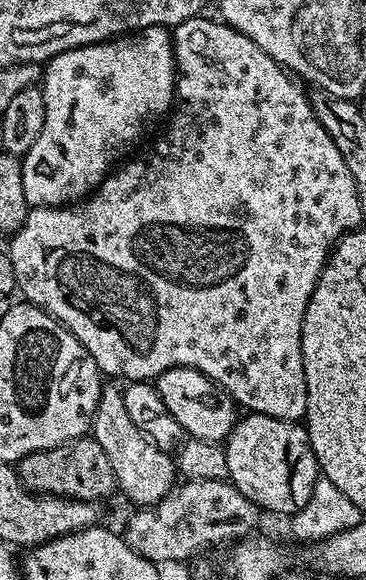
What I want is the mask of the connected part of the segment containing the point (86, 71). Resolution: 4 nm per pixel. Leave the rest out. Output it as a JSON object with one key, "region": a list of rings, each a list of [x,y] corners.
{"region":[[[152,25],[146,29],[136,30],[135,35],[122,35],[108,41],[96,41],[94,45],[80,45],[74,49],[63,51],[59,55],[50,57],[43,65],[43,76],[39,81],[39,88],[45,104],[45,118],[39,137],[34,145],[26,151],[21,161],[23,171],[23,195],[30,207],[69,207],[89,196],[118,164],[117,157],[124,158],[129,148],[141,137],[145,124],[152,117],[168,114],[175,101],[175,82],[177,80],[177,67],[173,63],[173,39],[170,30],[163,25]]]}

